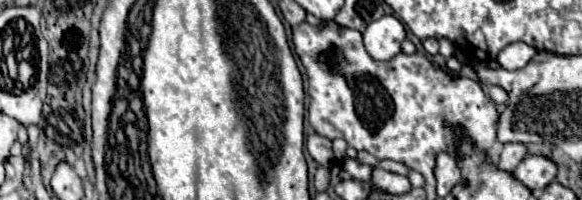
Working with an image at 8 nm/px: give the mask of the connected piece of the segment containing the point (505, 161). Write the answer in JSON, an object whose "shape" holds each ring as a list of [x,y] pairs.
{"shape":[[[507,144],[499,156],[497,168],[503,172],[513,172],[515,166],[525,158],[525,154],[527,154],[525,144]]]}

